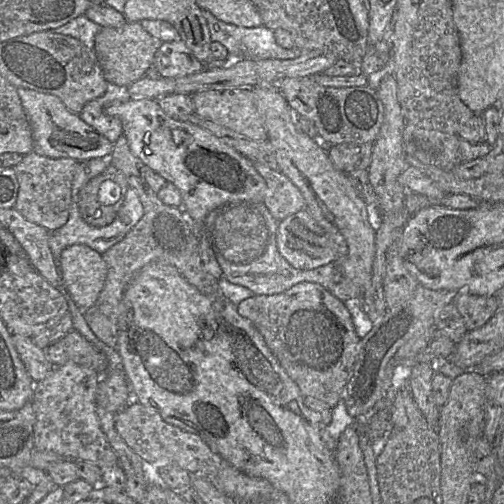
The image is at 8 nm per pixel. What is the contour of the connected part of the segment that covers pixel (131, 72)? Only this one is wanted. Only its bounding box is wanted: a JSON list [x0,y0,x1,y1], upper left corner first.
[95,22,162,86]

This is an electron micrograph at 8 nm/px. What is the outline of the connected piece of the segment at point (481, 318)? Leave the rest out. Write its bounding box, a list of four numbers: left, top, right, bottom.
[451,292,498,331]

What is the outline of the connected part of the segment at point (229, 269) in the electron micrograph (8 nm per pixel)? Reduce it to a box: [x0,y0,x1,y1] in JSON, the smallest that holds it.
[202,201,335,295]

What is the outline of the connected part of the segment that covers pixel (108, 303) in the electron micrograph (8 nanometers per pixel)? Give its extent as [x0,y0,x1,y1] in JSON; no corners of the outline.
[85,135,218,348]

